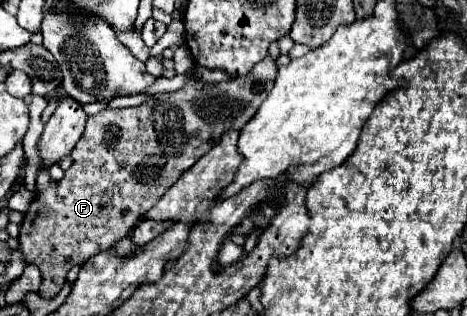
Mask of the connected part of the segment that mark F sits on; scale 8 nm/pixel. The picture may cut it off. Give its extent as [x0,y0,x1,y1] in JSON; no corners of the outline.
[18,57,276,297]

